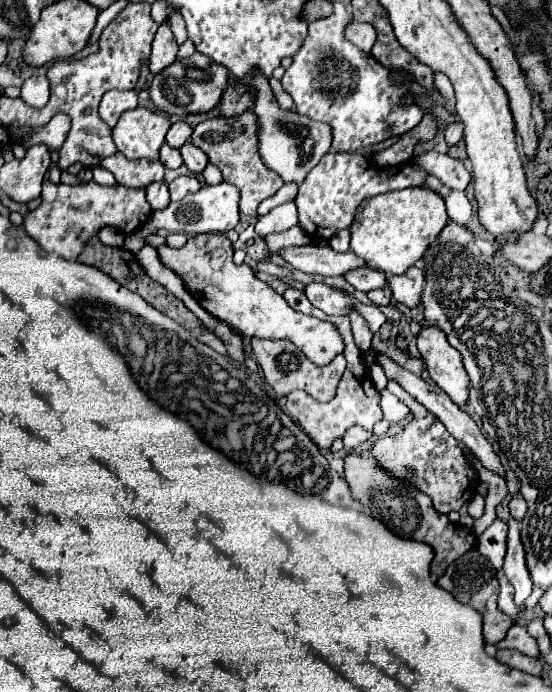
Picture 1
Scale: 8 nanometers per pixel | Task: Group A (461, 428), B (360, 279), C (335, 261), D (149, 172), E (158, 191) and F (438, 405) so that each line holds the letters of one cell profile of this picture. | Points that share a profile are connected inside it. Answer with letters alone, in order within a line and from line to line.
A F
B
C
D
E

